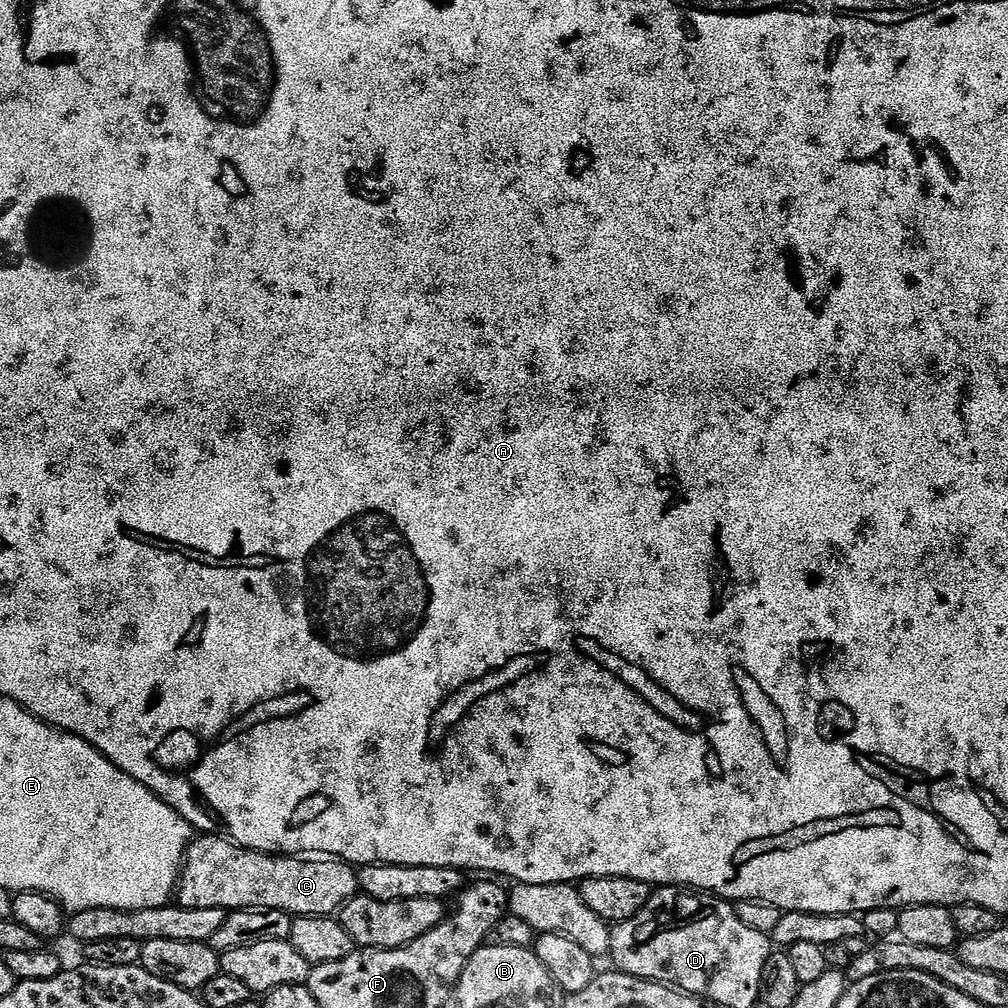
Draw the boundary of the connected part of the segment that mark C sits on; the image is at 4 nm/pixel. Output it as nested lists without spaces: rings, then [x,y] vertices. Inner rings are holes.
[[[200,834],[193,839],[188,846],[188,851],[184,853],[184,863],[180,869],[178,881],[178,904],[181,908],[226,908],[229,910],[282,910],[289,916],[332,916],[339,913],[340,908],[351,896],[358,892],[358,872],[353,865],[346,860],[335,858],[301,858],[299,856],[285,856],[283,854],[273,854],[271,852],[256,852],[253,848],[242,848],[239,844],[232,843],[231,840],[220,834]]]

